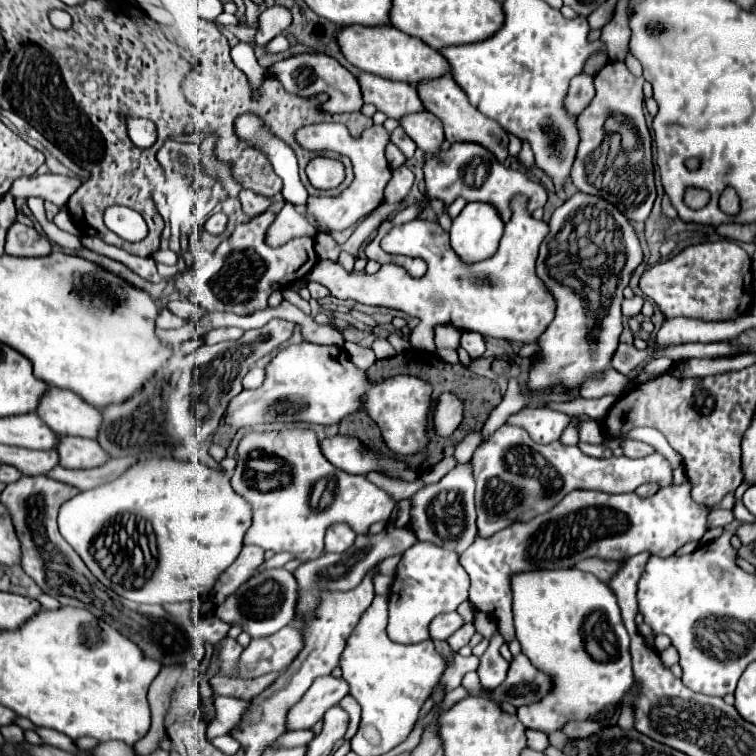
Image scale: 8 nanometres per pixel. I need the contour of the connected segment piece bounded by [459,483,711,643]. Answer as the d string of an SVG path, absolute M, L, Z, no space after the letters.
M689 483L683 485L667 485L661 487L655 495L639 497L637 493L621 493L611 495L603 491L571 491L559 505L555 505L549 513L537 515L529 523L513 523L503 531L483 539L477 537L475 543L461 555L461 565L471 577L469 601L477 611L485 611L495 617L499 631L503 633L505 641L509 643L515 639L513 629L513 613L511 613L511 575L517 571L535 571L535 569L569 569L577 561L587 557L601 557L601 559L615 559L625 561L637 553L651 553L659 557L669 557L677 549L681 549L689 541L701 541L707 527L709 507L695 503L689 495Z

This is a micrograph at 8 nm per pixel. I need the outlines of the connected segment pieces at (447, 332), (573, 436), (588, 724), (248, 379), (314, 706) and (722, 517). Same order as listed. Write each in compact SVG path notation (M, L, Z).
M439 325L435 329L435 345L437 349L457 349L459 347L459 337L461 337L461 331L453 325Z
M571 417L569 425L565 427L563 435L561 435L561 441L567 443L567 445L577 445L579 443L579 429L577 429L577 417Z
M569 721L564 725L562 731L572 739L587 739L587 737L599 733L601 725L593 721Z
M255 367L255 369L251 369L251 371L243 377L243 387L245 387L245 389L257 389L263 381L265 381L265 369Z
M331 675L319 677L309 691L303 695L303 699L287 713L285 729L297 731L297 729L309 729L317 721L323 719L325 711L341 701L349 693L349 685L345 679L335 679Z
M715 509L709 515L709 527L725 527L733 519L735 519L733 511L729 511L729 509Z

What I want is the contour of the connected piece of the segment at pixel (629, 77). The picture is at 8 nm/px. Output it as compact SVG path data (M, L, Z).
M609 61L595 75L593 85L597 93L589 107L577 119L581 137L573 163L571 183L587 195L599 195L609 203L617 205L617 209L629 221L645 221L655 201L655 183L651 135L645 125L645 115L641 107L643 79L635 77L625 63Z

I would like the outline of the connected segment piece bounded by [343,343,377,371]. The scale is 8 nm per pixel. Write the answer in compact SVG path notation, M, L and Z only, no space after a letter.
M345 343L343 349L349 355L349 359L353 361L353 365L357 365L361 371L367 371L377 361L377 357L371 349L363 349L357 343Z

